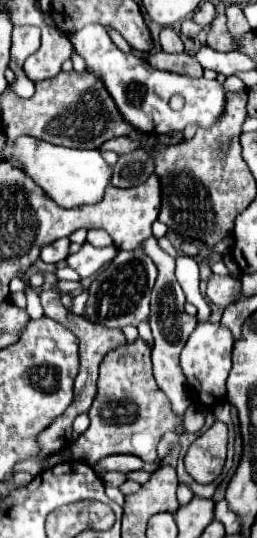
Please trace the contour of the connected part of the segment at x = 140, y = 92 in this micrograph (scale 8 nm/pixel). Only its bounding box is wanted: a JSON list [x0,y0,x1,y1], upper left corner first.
[69,26,227,134]

